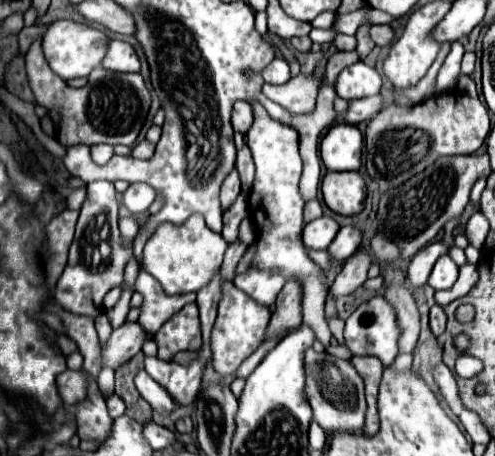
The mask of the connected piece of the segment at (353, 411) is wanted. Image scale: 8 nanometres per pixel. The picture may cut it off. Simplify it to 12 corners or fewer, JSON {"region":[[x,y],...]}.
{"region":[[305,353],[307,399],[325,431],[361,433],[365,383],[349,361]]}

